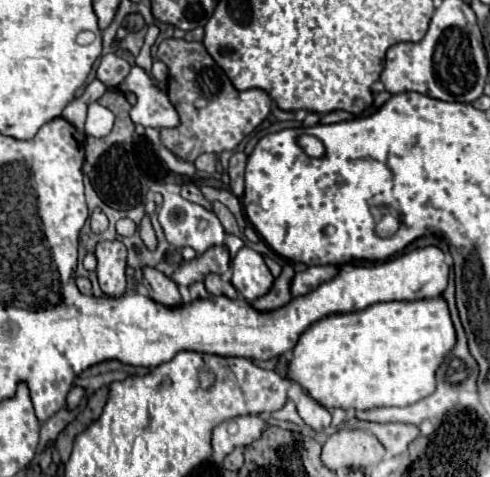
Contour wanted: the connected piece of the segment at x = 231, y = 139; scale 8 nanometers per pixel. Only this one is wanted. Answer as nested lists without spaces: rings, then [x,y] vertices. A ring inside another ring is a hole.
[[[168,38],[162,40],[158,46],[158,60],[162,60],[168,66],[168,98],[174,104],[174,108],[180,114],[180,128],[172,130],[160,130],[162,144],[178,154],[184,160],[194,162],[200,154],[220,154],[224,150],[234,150],[258,124],[262,124],[270,112],[270,96],[264,90],[246,90],[240,92],[232,86],[224,70],[212,60],[212,56],[206,52],[202,42],[188,42],[188,40],[176,40]]]

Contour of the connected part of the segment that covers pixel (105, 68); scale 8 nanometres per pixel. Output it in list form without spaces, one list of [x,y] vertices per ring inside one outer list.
[[[116,54],[102,56],[100,65],[96,71],[96,77],[100,78],[106,86],[118,86],[130,72],[131,66]]]

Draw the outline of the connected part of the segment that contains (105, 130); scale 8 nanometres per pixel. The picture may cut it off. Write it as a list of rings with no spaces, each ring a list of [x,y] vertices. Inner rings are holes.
[[[92,102],[88,106],[88,118],[86,118],[86,134],[94,136],[94,138],[102,138],[106,134],[110,134],[114,124],[114,114],[100,106],[98,102]]]

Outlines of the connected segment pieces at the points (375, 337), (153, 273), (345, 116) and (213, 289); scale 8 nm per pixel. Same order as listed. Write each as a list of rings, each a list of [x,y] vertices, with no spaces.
[[[434,298],[434,300],[420,300],[420,302],[378,302],[372,304],[364,310],[358,312],[348,312],[348,314],[330,314],[324,316],[322,320],[314,322],[298,340],[298,344],[292,350],[292,360],[288,364],[288,378],[292,382],[296,382],[312,400],[316,400],[318,404],[322,404],[328,410],[334,408],[342,408],[342,410],[372,410],[372,408],[380,408],[380,406],[408,406],[414,404],[422,398],[426,398],[428,394],[434,392],[436,382],[434,382],[434,372],[440,366],[440,362],[444,360],[444,356],[452,350],[452,346],[456,344],[456,332],[448,314],[448,306],[442,298]]]
[[[146,268],[144,276],[142,276],[142,286],[144,286],[148,298],[152,298],[154,302],[158,302],[166,308],[182,306],[182,296],[178,292],[178,286],[162,272],[158,272],[154,268]]]
[[[338,110],[325,115],[322,115],[320,118],[320,123],[322,124],[333,124],[340,121],[351,120],[354,118],[353,114],[349,112]]]
[[[208,274],[204,278],[204,284],[206,284],[206,290],[214,296],[228,296],[228,298],[238,298],[238,292],[234,290],[234,286],[230,282],[224,282],[220,276],[216,274]]]

